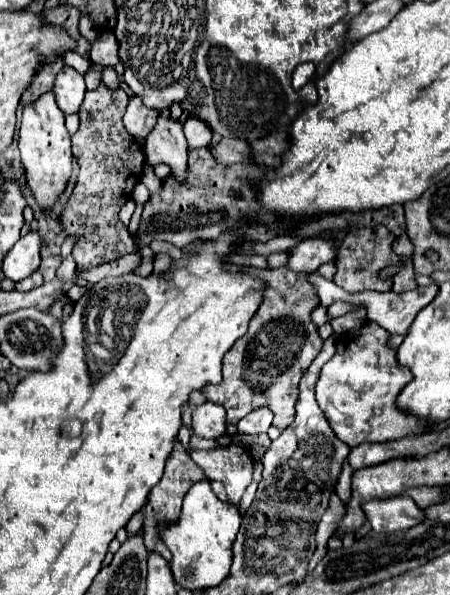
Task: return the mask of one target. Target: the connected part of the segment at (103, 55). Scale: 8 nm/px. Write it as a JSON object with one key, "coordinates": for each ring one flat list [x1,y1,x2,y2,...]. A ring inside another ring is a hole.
{"coordinates":[[99,33,97,39,91,43,91,59,105,67,113,67,119,61,117,47,119,45,113,33]]}

